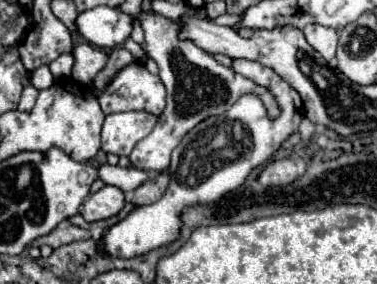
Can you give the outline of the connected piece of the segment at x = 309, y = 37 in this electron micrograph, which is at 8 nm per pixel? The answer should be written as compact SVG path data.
M311 24L311 26L305 26L305 28L303 28L303 34L305 34L305 40L307 40L325 60L331 60L331 58L335 56L339 34L337 34L333 28L325 28L325 26L319 26L319 24Z

